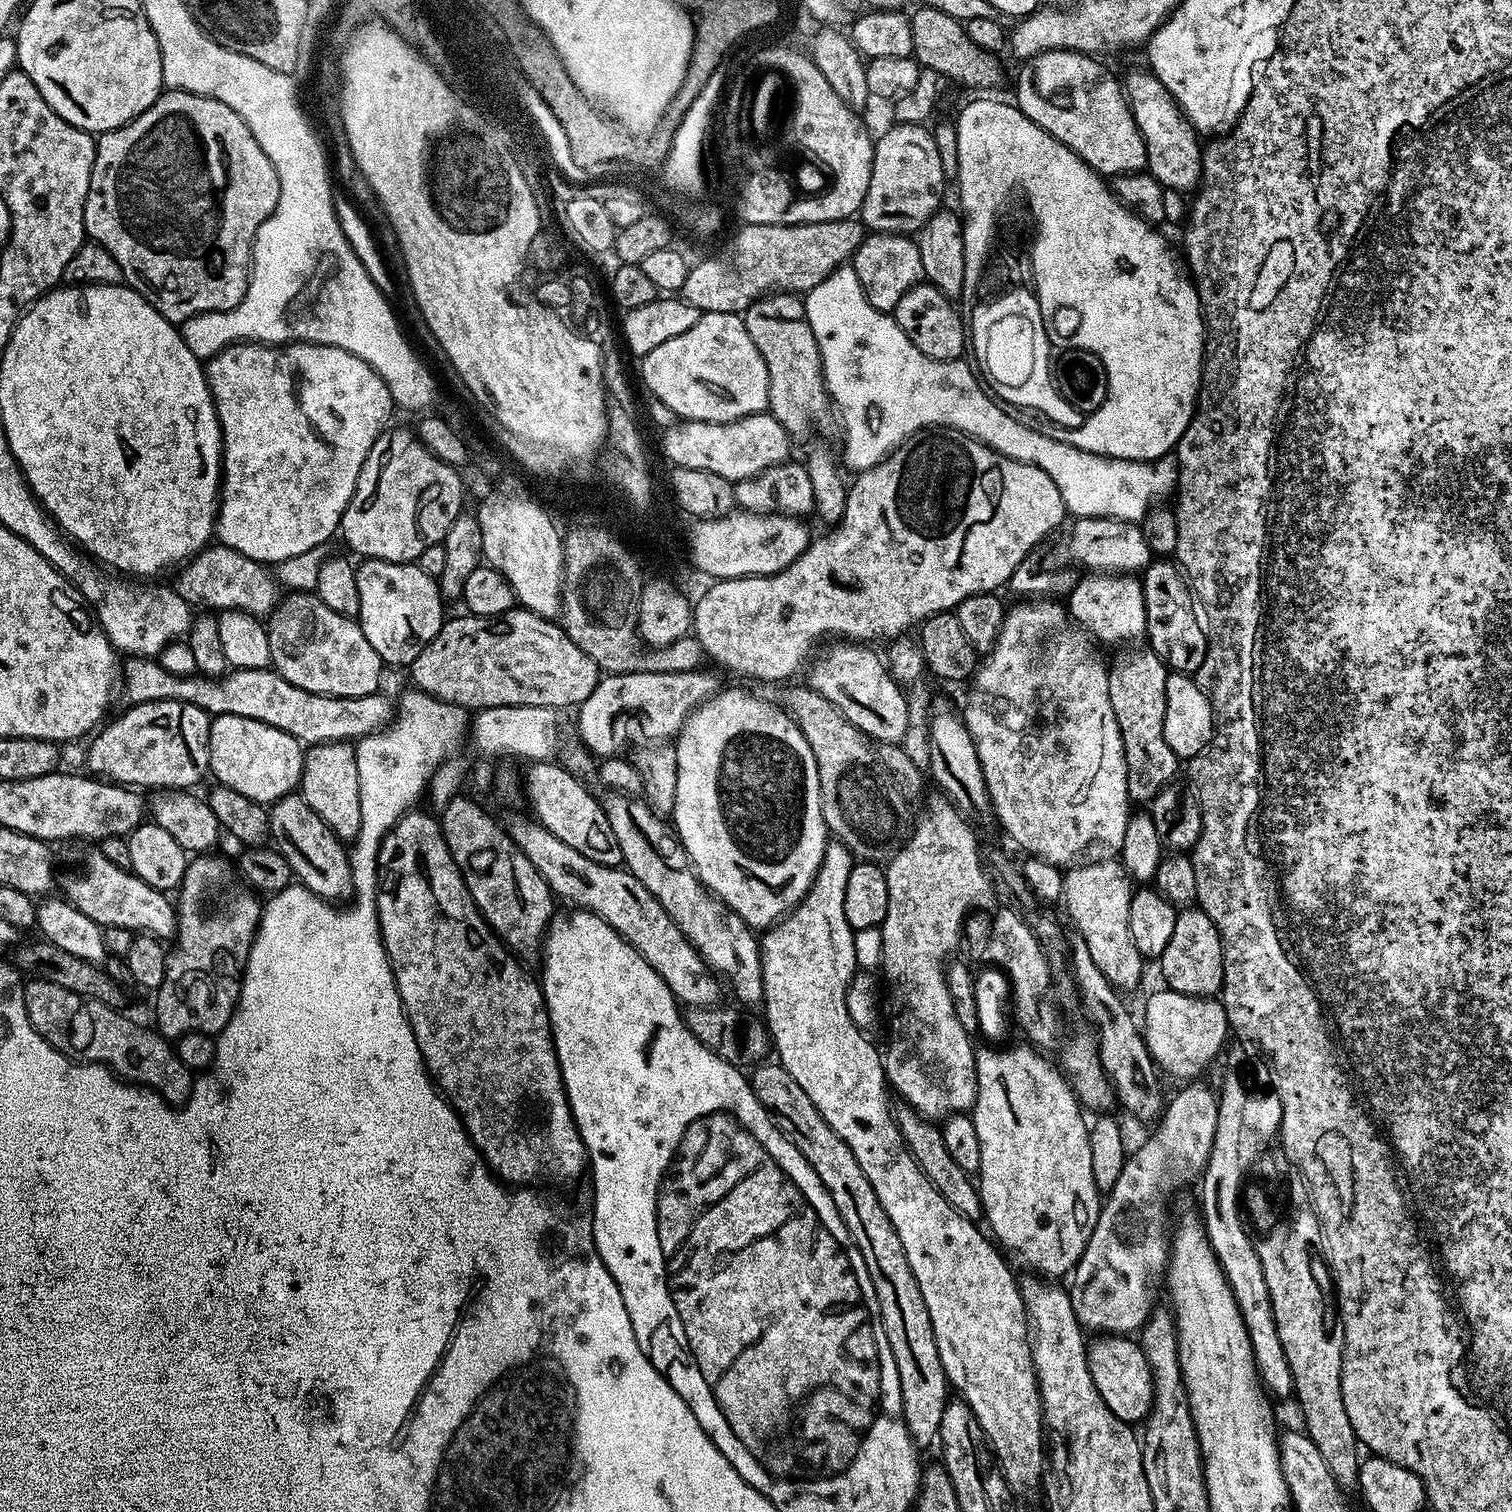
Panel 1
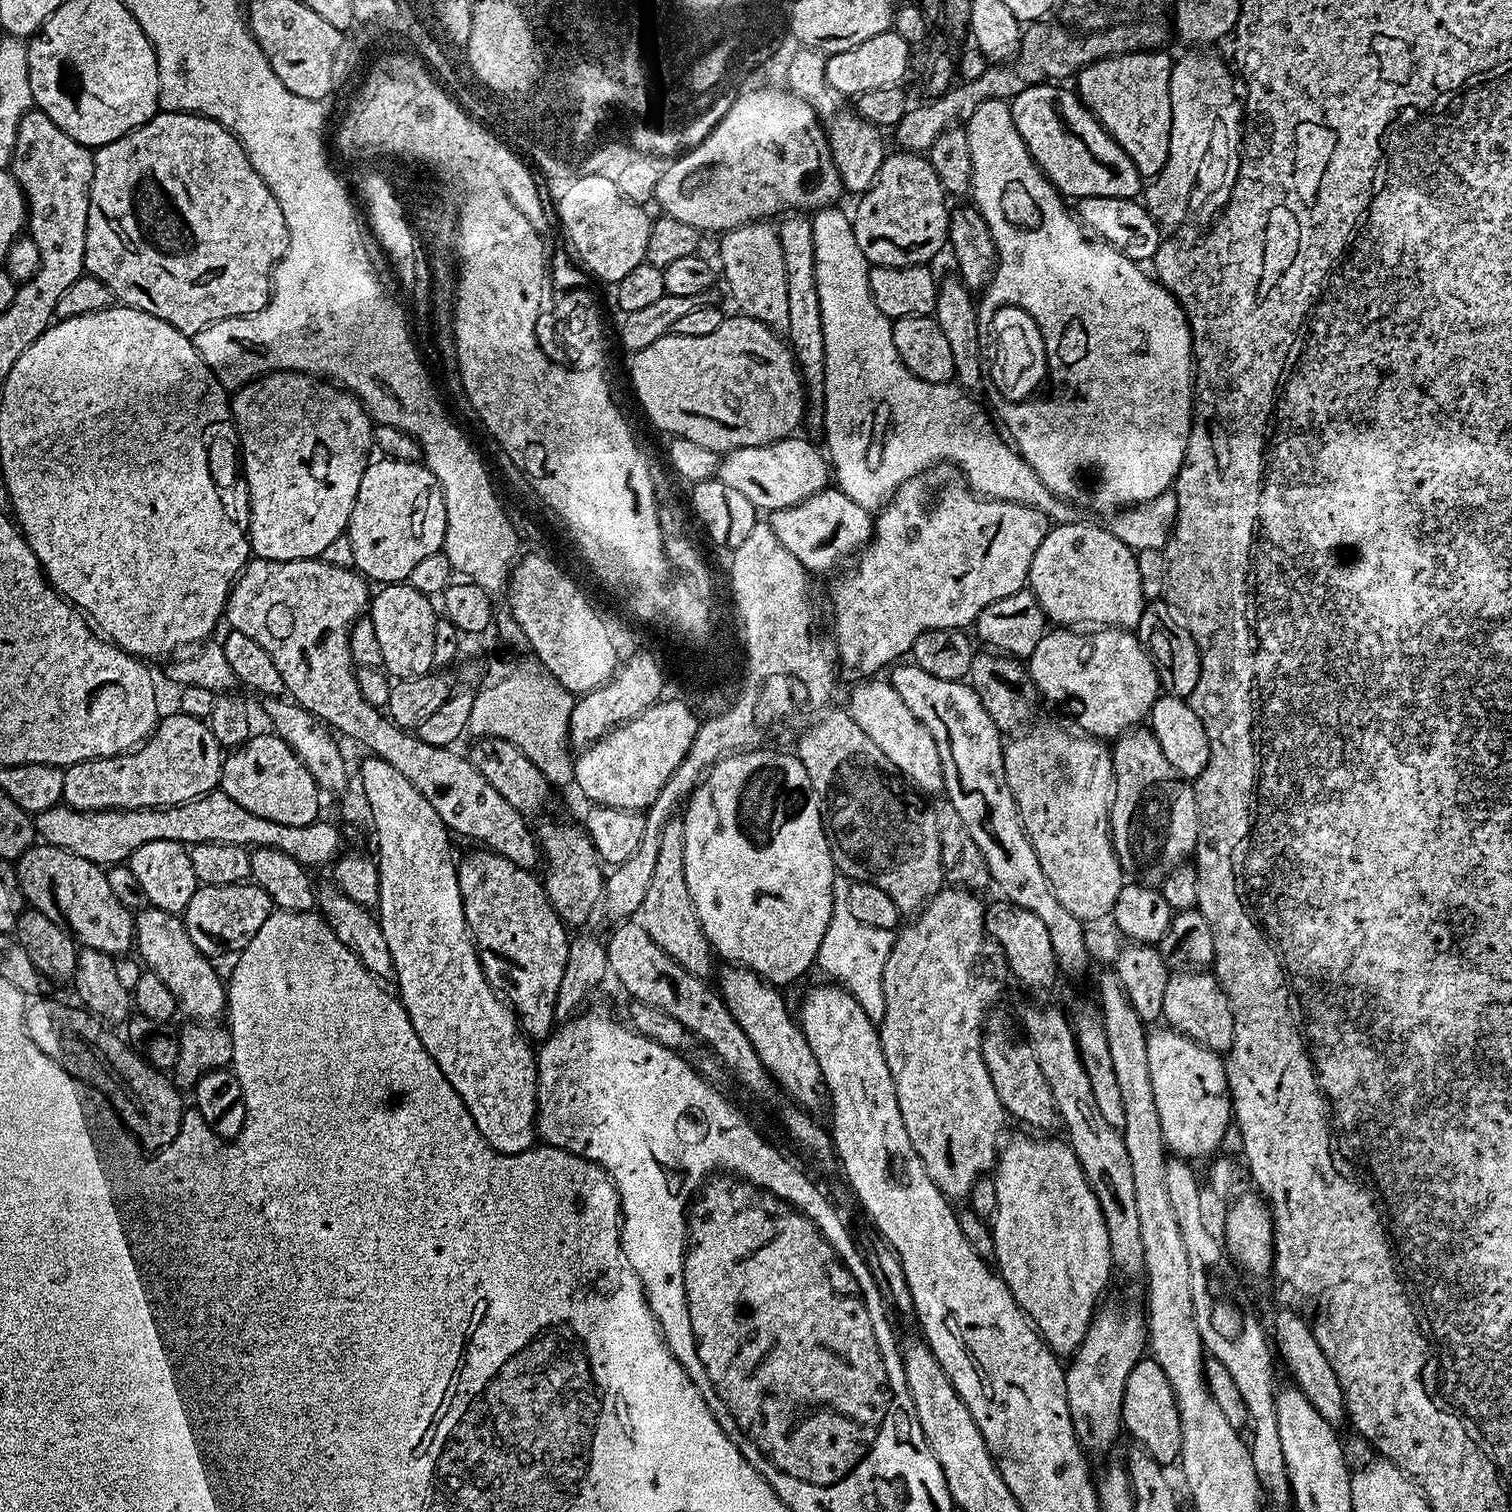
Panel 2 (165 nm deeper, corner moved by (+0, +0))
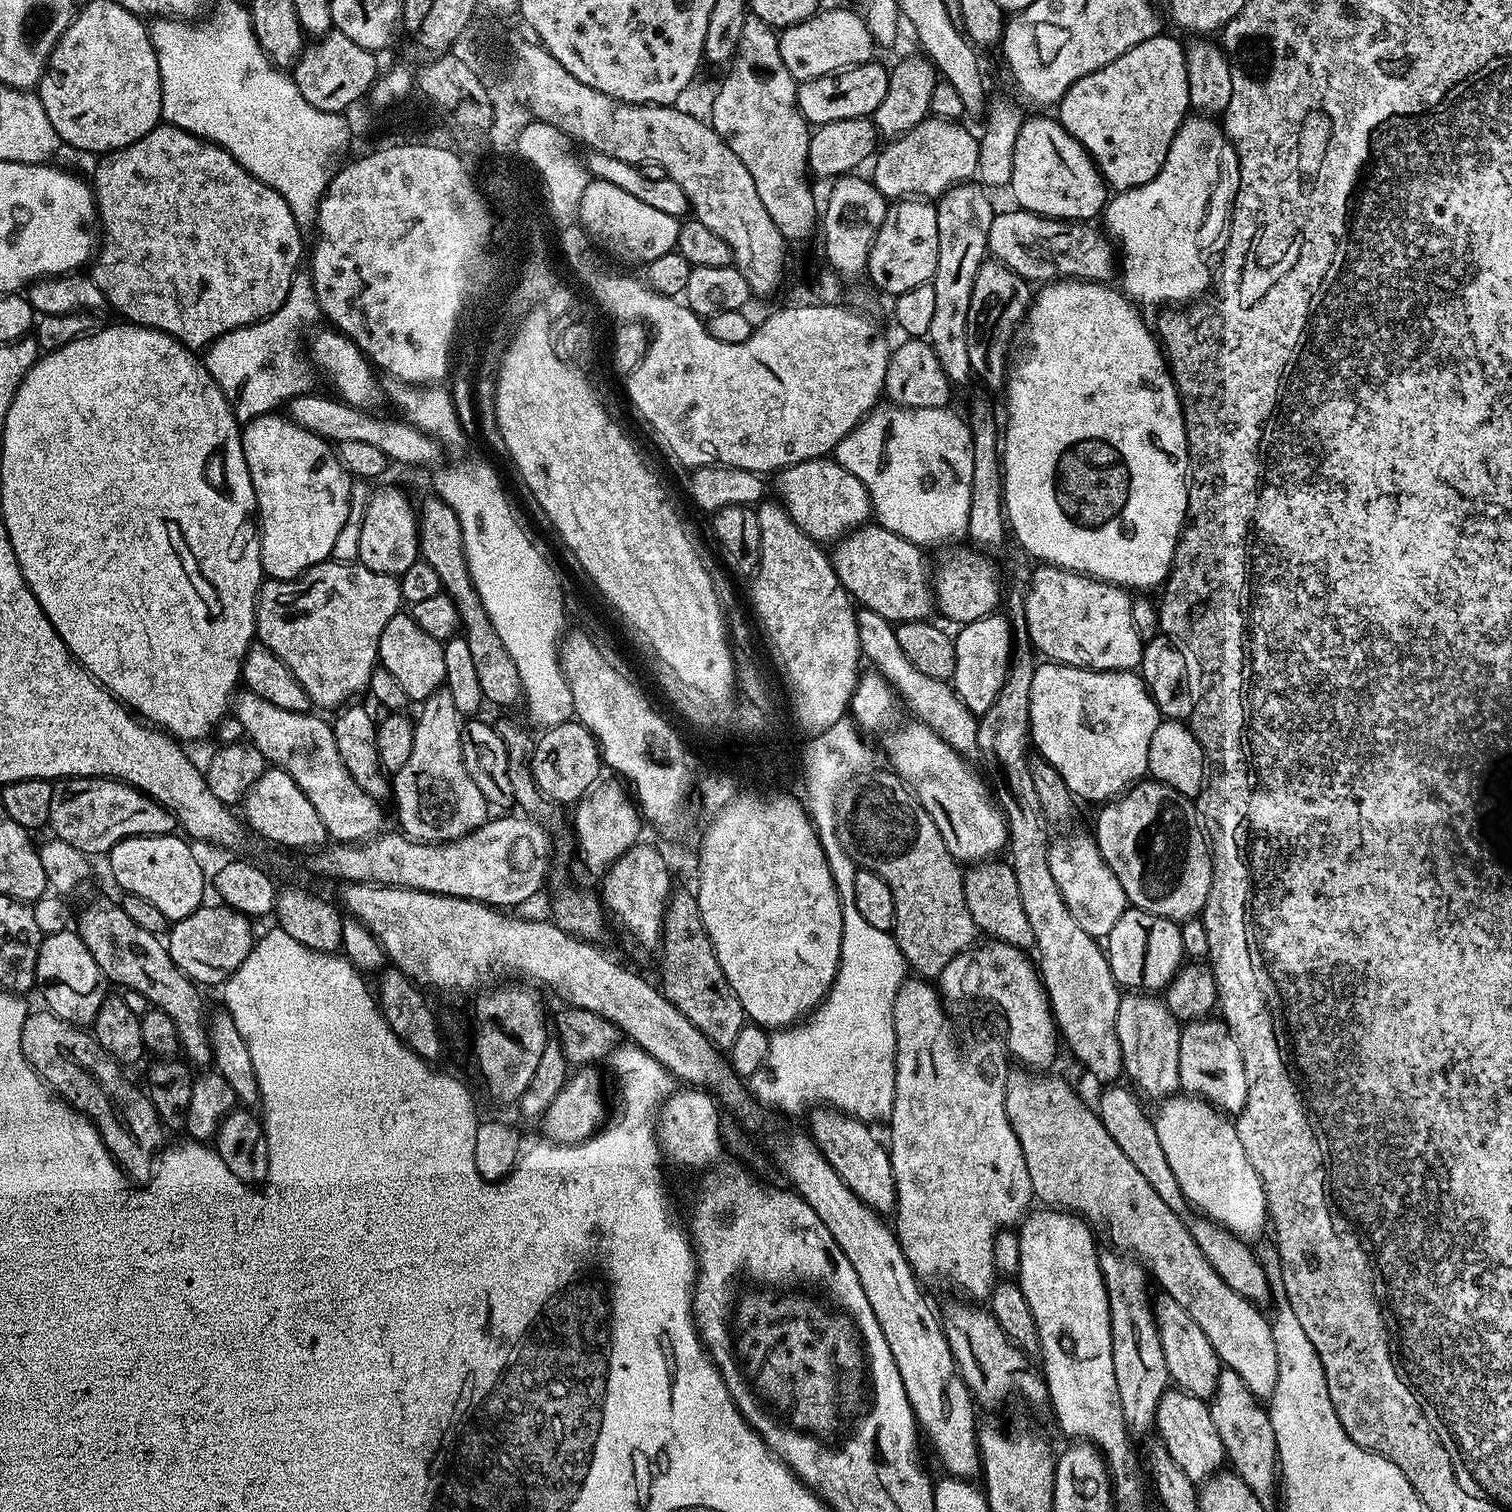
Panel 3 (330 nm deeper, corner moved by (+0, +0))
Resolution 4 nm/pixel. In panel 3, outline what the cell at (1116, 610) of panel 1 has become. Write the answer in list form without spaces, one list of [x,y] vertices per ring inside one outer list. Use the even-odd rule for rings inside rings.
[[[1055,662],[1036,665],[1034,682],[1030,686],[1030,740],[1035,749],[1037,746],[1039,755],[1062,776],[1073,796],[1080,800],[1107,802],[1145,779],[1150,738],[1154,738],[1154,730],[1161,719],[1156,703],[1144,684],[1144,677],[1135,671],[1095,672]]]

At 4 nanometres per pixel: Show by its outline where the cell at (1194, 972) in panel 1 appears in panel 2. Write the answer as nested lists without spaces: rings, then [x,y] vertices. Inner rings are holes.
[[[1173,971],[1166,982],[1166,998],[1162,998],[1162,1020],[1167,1027],[1175,1028],[1214,1053],[1224,1054],[1231,1049],[1234,1038],[1232,1001],[1211,971]]]

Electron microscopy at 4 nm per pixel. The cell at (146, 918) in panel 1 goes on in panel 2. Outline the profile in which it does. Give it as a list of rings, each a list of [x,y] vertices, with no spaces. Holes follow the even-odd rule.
[[[151,906],[141,908],[135,913],[134,923],[136,925],[136,934],[134,937],[135,951],[140,951],[140,956],[144,959],[143,967],[147,971],[153,972],[162,980],[170,993],[176,999],[177,1009],[181,1013],[188,1015],[187,1019],[192,1022],[216,1022],[219,1016],[226,1012],[226,984],[220,981],[220,976],[216,973],[216,968],[209,957],[204,956],[194,942],[190,940],[187,928],[183,919],[177,913],[167,912],[161,908]]]

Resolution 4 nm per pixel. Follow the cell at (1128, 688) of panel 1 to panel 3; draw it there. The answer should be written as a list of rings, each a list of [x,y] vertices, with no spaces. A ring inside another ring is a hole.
[[[1145,778],[1132,785],[1127,792],[1107,801],[1096,816],[1096,845],[1110,870],[1122,882],[1129,905],[1141,908],[1167,920],[1183,922],[1199,917],[1212,885],[1212,853],[1198,808],[1189,797],[1178,794],[1166,782]]]

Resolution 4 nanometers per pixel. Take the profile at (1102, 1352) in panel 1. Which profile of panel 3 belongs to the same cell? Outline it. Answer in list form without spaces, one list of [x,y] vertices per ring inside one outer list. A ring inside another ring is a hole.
[[[1169,1390],[1162,1394],[1156,1407],[1154,1432],[1174,1458],[1175,1465],[1195,1482],[1203,1482],[1225,1467],[1222,1438],[1218,1438],[1218,1430],[1214,1430],[1214,1418],[1210,1418],[1208,1404],[1189,1392]]]

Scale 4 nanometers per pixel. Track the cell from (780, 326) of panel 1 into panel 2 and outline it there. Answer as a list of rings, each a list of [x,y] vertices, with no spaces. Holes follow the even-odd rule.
[[[749,222],[729,227],[718,241],[718,264],[722,269],[722,280],[728,283],[740,307],[737,309],[743,315],[762,322],[767,328],[787,329],[790,309],[786,298],[786,262],[782,262],[782,246],[777,229],[773,225],[771,228],[768,222]]]

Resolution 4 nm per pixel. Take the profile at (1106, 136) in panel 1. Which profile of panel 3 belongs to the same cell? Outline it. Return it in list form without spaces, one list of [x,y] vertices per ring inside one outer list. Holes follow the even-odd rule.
[[[1029,115],[1018,130],[1011,190],[1023,211],[1049,216],[1051,220],[1095,221],[1110,199],[1110,189],[1088,151],[1062,127],[1059,119],[1048,116]]]

